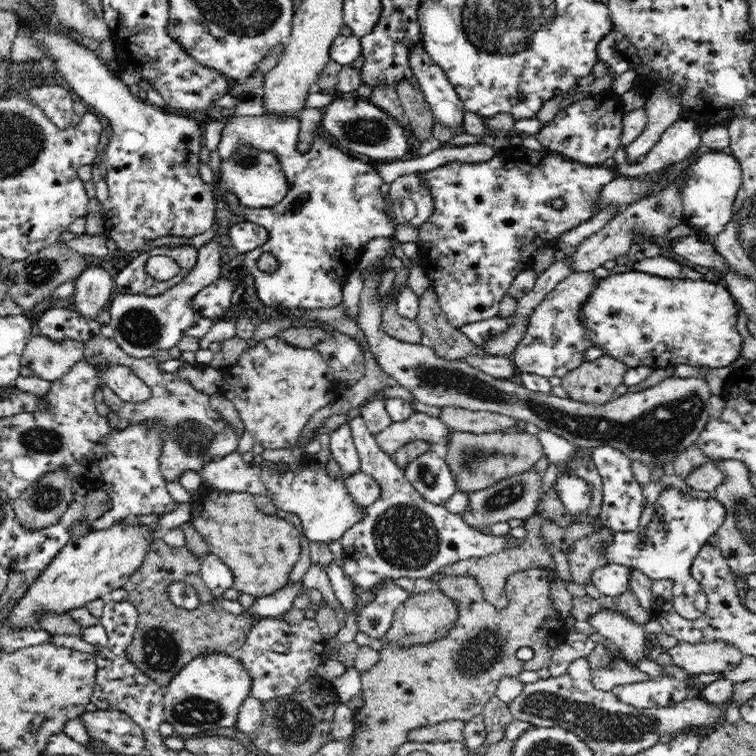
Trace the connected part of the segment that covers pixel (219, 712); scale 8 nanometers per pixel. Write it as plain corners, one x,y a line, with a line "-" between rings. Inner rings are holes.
224,652
198,657
182,667
164,686
163,717
183,738
219,728
235,727
244,699
249,696
252,679
236,655

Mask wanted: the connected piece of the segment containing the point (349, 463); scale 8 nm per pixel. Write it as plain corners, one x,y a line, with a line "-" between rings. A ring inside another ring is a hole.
349,423
336,427
330,434
331,456
339,464
345,476
361,470
360,459

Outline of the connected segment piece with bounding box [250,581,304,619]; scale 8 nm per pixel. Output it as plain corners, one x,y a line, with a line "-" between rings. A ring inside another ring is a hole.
302,581
296,585
284,586
272,595
258,597
252,606
250,614
256,619
278,618
294,607
294,600
304,593

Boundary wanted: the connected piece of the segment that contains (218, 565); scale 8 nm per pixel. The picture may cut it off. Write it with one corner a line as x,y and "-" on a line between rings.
211,552
200,557
200,562
203,582
212,591
214,599
222,599
224,592
233,588
233,575
230,568

